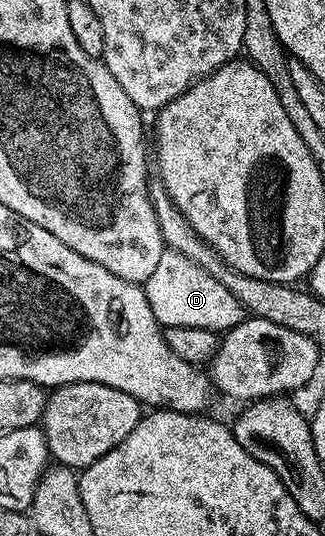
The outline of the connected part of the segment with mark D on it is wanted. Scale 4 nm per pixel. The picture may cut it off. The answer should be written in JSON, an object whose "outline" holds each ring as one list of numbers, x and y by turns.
{"outline":[[163,248,160,263,156,263,156,271,148,275,144,288,148,307,152,307,152,315,156,315,163,327,204,327,221,335,244,320,242,304,222,283,212,279,212,275,192,263,192,259,184,259,184,255,171,249]]}

